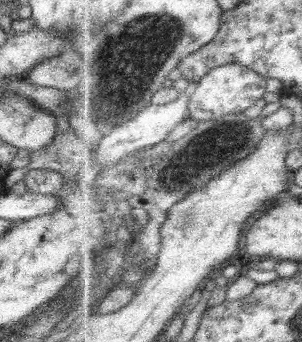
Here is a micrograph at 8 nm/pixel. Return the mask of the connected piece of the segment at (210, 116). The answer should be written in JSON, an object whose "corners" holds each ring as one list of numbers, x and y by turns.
{"corners":[[229,64,212,69,196,87,190,105,191,117,199,121,216,120,227,114,243,113,267,95,267,78,241,64]]}

